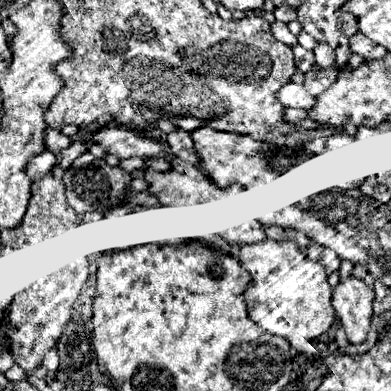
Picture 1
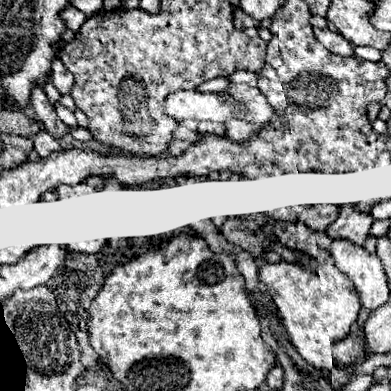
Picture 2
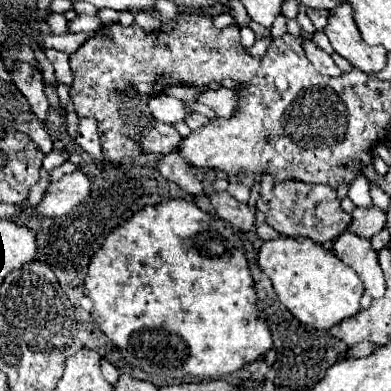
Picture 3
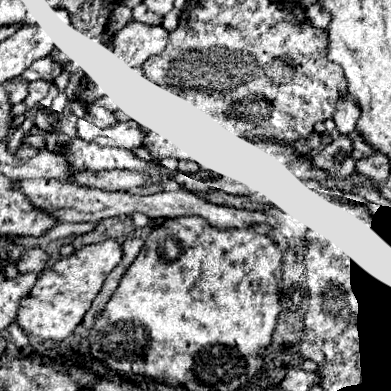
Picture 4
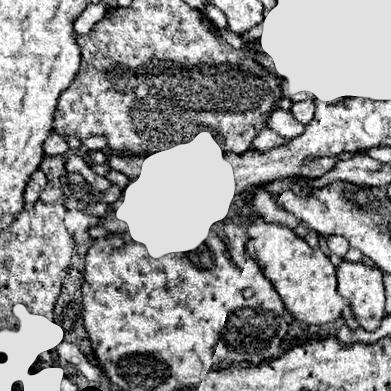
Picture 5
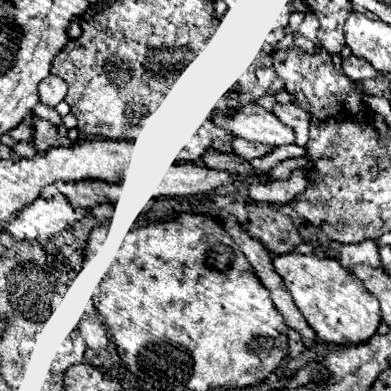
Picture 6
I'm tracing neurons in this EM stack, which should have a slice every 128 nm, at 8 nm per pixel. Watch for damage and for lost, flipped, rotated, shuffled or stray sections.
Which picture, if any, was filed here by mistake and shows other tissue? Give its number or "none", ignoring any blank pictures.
none

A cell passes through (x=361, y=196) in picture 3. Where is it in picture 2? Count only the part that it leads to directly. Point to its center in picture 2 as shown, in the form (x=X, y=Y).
(x=384, y=210)

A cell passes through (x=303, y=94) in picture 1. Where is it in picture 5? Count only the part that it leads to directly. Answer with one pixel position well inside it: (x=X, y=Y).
(x=284, y=122)

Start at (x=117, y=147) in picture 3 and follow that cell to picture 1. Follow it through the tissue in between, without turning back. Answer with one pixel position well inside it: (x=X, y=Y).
(x=147, y=45)

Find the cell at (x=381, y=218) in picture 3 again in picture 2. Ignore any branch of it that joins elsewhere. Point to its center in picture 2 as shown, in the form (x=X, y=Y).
(x=352, y=226)

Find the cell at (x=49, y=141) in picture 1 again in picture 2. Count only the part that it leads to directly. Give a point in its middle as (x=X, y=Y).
(x=62, y=79)

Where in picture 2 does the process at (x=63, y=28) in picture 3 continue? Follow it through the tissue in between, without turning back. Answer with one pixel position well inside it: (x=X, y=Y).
(x=74, y=19)

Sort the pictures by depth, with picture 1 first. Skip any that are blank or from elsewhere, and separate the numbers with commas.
1, 5, 4, 6, 2, 3

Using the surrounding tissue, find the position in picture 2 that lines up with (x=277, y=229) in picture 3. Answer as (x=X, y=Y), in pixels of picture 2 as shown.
(x=280, y=251)

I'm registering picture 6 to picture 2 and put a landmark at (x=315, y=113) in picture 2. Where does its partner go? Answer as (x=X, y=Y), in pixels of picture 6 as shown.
(x=340, y=154)

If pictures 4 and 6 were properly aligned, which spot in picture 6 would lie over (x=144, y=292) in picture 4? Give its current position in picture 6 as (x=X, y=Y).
(x=242, y=298)

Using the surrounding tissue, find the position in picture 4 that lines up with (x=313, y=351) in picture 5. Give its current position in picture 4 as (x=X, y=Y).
(x=59, y=365)

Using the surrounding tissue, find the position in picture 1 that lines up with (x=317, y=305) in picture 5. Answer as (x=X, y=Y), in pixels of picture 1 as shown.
(x=313, y=319)

